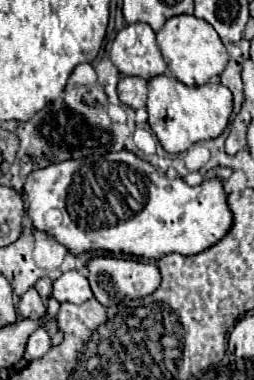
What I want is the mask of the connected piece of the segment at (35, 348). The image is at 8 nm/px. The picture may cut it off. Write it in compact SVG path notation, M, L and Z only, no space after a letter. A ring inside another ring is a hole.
M37 328L29 340L27 340L27 346L25 346L25 360L31 362L31 360L37 360L41 356L45 356L47 352L51 350L51 338L49 334L45 332L45 328Z

